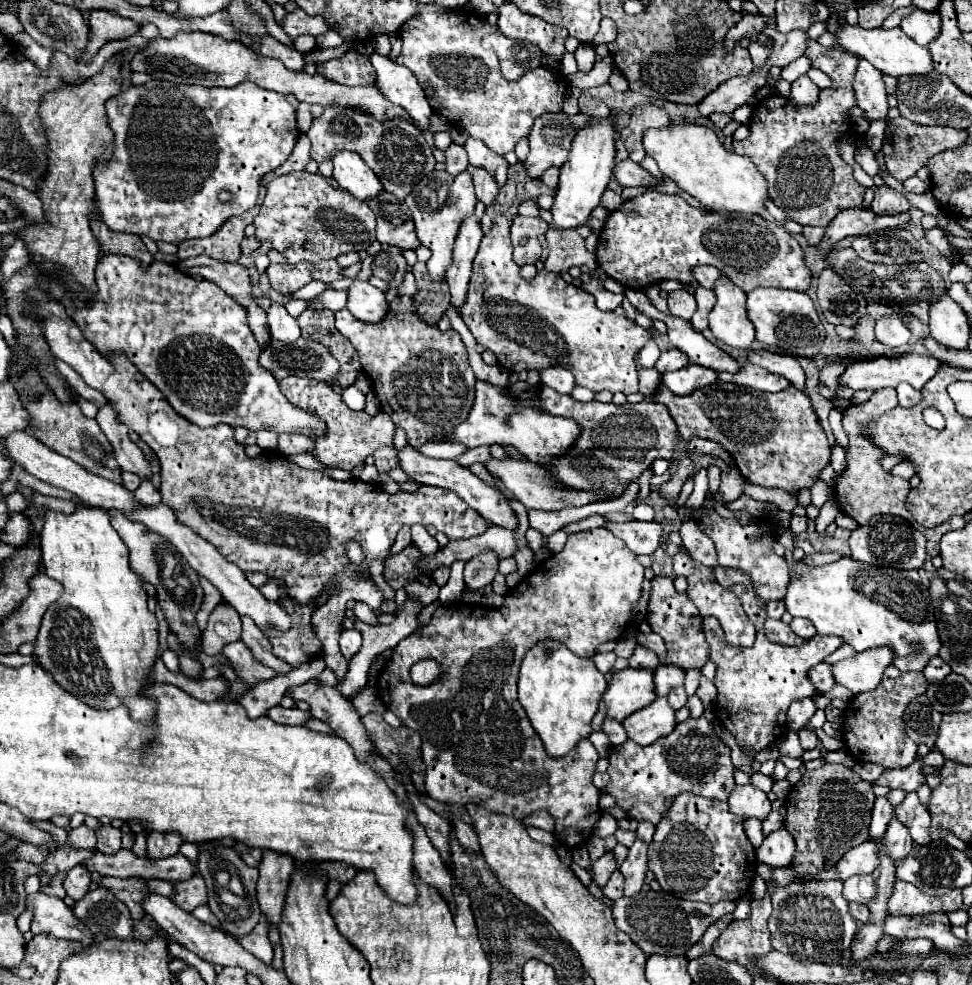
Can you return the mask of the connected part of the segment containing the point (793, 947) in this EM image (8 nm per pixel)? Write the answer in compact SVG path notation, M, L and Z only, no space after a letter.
M758 864L756 874L766 882L772 898L772 916L768 922L772 948L784 954L794 954L794 958L806 958L810 962L838 964L842 952L850 948L852 938L858 932L856 922L848 912L848 902L842 898L840 880L810 880L792 882L790 886L770 886L770 868Z

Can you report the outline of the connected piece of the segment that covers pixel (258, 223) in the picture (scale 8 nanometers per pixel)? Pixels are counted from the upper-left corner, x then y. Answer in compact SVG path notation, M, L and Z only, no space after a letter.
M290 172L268 184L260 214L254 218L256 238L272 242L288 262L320 262L338 258L350 250L366 250L376 240L376 218L370 206L350 196L342 188L334 188L320 174Z

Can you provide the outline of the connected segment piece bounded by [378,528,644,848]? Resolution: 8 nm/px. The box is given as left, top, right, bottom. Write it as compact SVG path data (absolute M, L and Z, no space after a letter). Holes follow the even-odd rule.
M594 528L594 530L586 530L586 532L578 532L578 534L572 534L568 536L568 542L564 546L562 552L558 554L552 554L550 558L546 558L546 562L540 562L540 564L550 564L548 566L538 566L538 570L532 570L528 576L524 576L522 584L512 588L506 596L504 596L504 604L500 608L484 608L484 606L474 606L474 604L464 604L464 602L454 602L450 606L440 606L428 624L424 624L422 628L418 628L414 634L410 634L408 638L404 638L402 642L398 642L398 646L394 646L392 650L392 656L390 656L390 662L386 664L386 668L382 670L382 674L378 676L378 696L382 696L382 702L386 704L386 708L390 712L394 712L404 726L416 730L420 736L422 736L422 758L424 758L424 764L426 764L426 778L424 778L424 784L426 784L426 792L430 798L438 800L438 802L444 802L444 804L458 804L458 806L468 806L468 804L476 804L476 806L482 806L494 814L506 814L506 816L512 816L512 818L526 818L528 814L536 812L536 810L546 810L548 814L552 814L552 818L556 820L556 830L554 830L554 836L568 848L574 848L574 846L582 846L586 844L592 834L594 834L594 826L598 822L598 818L602 816L600 812L599 800L600 792L598 788L592 784L592 774L596 772L594 766L596 766L596 760L600 758L596 748L592 746L590 740L582 740L570 754L566 754L564 758L550 758L538 738L538 734L534 732L532 724L528 722L526 714L524 714L524 708L520 706L518 698L516 698L516 680L518 680L518 670L520 670L520 662L526 654L526 650L530 650L530 646L534 646L538 640L562 640L572 652L578 652L578 656L582 658L592 658L596 654L596 648L602 644L602 642L608 642L608 640L620 640L624 630L626 630L626 624L632 616L632 606L636 604L636 600L640 598L640 592L642 592L642 582L644 582L644 566L640 566L636 562L636 554L618 538L614 536L612 532L608 532L606 528ZM426 658L434 658L440 662L442 670L446 676L442 676L442 680L438 680L436 684L432 686L426 686L426 688L420 688L416 684L412 684L410 680L410 666L416 664L418 660L426 660Z

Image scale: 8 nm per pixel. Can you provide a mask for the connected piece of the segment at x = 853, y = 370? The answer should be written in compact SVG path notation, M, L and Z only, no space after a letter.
M904 354L902 358L888 360L888 358L876 358L876 360L860 360L854 364L848 364L846 372L838 378L838 384L850 390L880 390L880 388L896 388L900 382L908 382L912 388L920 390L938 370L938 360L928 356L916 356L916 354Z

